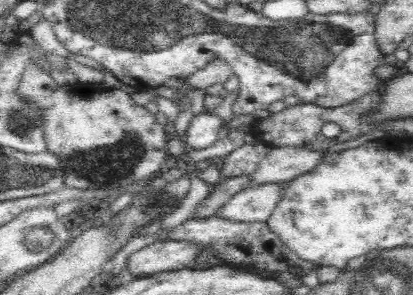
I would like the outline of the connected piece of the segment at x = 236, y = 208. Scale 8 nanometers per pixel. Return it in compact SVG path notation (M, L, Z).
M286 182L252 184L237 192L216 215L235 222L267 223L272 210L283 198Z

